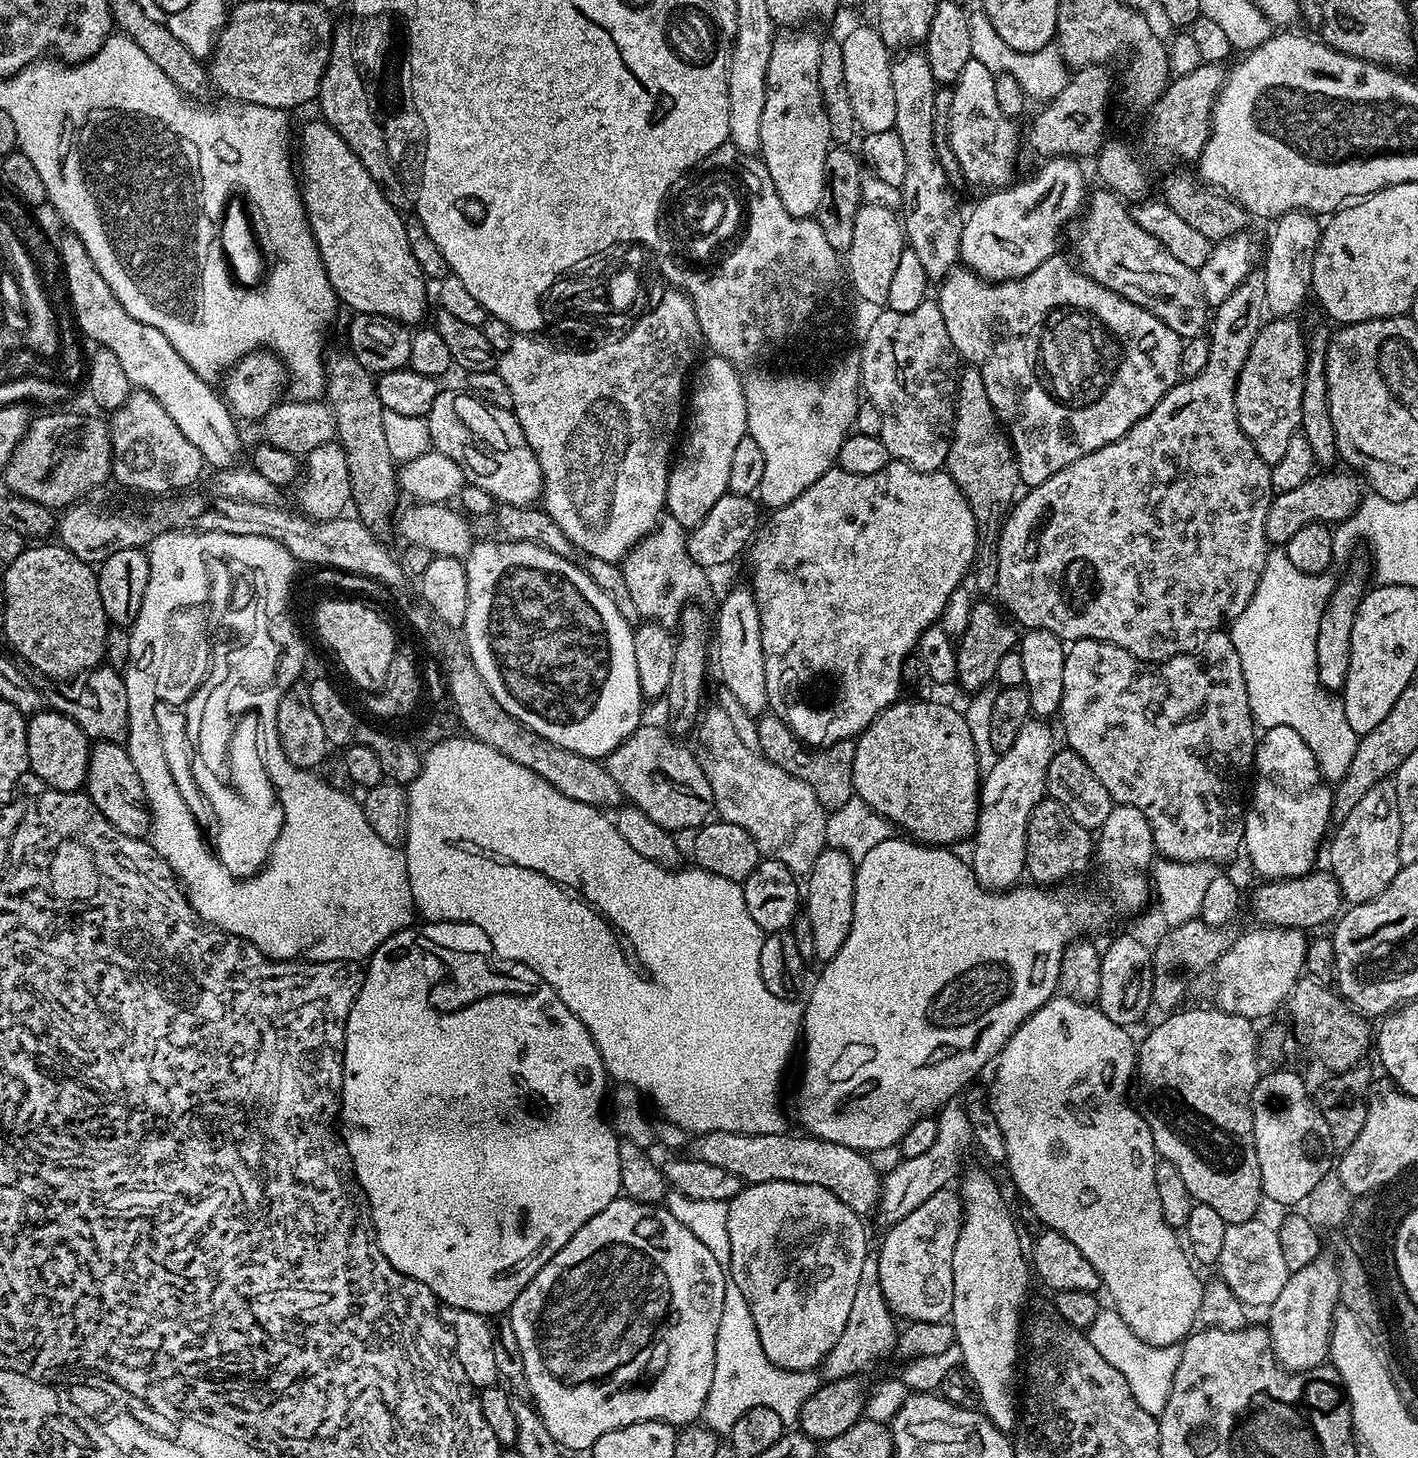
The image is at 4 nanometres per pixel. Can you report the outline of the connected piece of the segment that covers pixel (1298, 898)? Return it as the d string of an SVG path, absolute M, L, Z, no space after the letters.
M1313 870L1299 878L1285 878L1282 880L1268 880L1260 882L1260 885L1252 892L1252 897L1247 897L1246 904L1252 907L1252 916L1256 919L1255 923L1260 926L1269 926L1280 928L1299 928L1303 930L1320 930L1323 924L1331 925L1333 921L1341 915L1342 907L1345 903L1344 895L1340 893L1340 888L1336 884L1335 878L1332 877L1331 871Z

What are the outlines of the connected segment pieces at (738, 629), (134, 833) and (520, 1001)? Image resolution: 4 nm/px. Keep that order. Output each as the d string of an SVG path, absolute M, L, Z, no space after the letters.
M751 587L732 588L714 618L714 664L720 667L723 691L738 700L741 709L756 718L768 708L766 666L762 654L762 622Z
M97 740L89 747L86 791L94 806L98 806L100 813L122 834L133 838L149 835L152 814L144 799L142 778L138 778L138 770L134 770L134 762L130 762L130 754L123 743Z
M420 922L420 925L418 924L403 928L390 938L386 938L386 942L382 942L382 946L378 946L378 950L374 950L372 955L367 957L364 981L350 1006L350 1014L346 1018L346 1038L344 1039L346 1063L340 1087L338 1132L348 1146L352 1169L356 1175L356 1181L360 1183L360 1190L368 1202L368 1209L372 1211L372 1225L376 1231L376 1241L382 1254L386 1254L386 1262L390 1262L390 1266L394 1266L394 1270L398 1270L404 1276L422 1282L422 1286L429 1288L441 1305L458 1310L470 1310L479 1316L496 1318L507 1313L508 1309L512 1307L514 1298L518 1298L518 1294L522 1294L522 1290L530 1282L530 1278L534 1278L534 1274L538 1274L538 1270L542 1270L542 1266L546 1266L546 1262L550 1262L550 1258L554 1258L554 1254L558 1254L558 1250L562 1250L562 1246L566 1246L566 1242L570 1242L570 1238L574 1238L574 1234L578 1234L578 1230L582 1230L582 1226L586 1222L590 1222L590 1218L594 1218L594 1214L606 1210L606 1206L610 1206L610 1202L614 1202L621 1195L620 1175L618 1174L620 1140L615 1131L610 1129L609 1121L605 1117L604 1120L600 1117L600 1107L603 1104L605 1107L606 1104L606 1088L604 1092L606 1073L602 1058L598 1054L598 1046L592 1035L589 1034L588 1028L582 1026L582 1022L578 1022L578 1018L574 1018L574 1014L570 1014L566 1002L562 1002L562 998L558 998L558 994L554 994L552 987L527 964L516 964L512 960L503 960L494 950L490 938L486 938L486 934L482 930L478 930L478 926L455 924L454 922L438 922L437 924Z

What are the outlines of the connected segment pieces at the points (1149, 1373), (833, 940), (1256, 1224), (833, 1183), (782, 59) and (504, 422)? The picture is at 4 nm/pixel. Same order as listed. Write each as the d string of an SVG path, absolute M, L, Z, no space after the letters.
M1111 1306L1101 1307L1098 1318L1090 1322L1086 1330L1090 1346L1126 1378L1126 1386L1130 1386L1130 1394L1134 1394L1134 1402L1146 1410L1146 1414L1159 1418L1166 1406L1166 1398L1170 1396L1170 1386L1174 1382L1174 1370L1178 1370L1180 1344L1170 1346L1154 1346L1142 1342L1126 1322L1122 1322L1122 1314L1118 1314Z
M827 846L818 854L814 866L806 874L806 915L814 929L816 960L827 962L842 950L842 942L850 934L854 918L854 890L856 889L856 864L842 850Z
M1260 1218L1227 1225L1216 1266L1220 1268L1219 1277L1234 1291L1235 1297L1258 1309L1267 1308L1278 1298L1290 1275L1276 1228Z
M714 1130L697 1135L691 1141L690 1151L695 1159L710 1162L710 1166L722 1166L722 1170L730 1170L730 1174L738 1174L745 1185L798 1182L822 1186L842 1198L842 1202L846 1202L846 1206L850 1206L850 1210L854 1210L861 1218L867 1217L867 1212L877 1207L882 1176L865 1153L817 1140L815 1136L807 1134L788 1135L784 1132L758 1134Z
M812 32L801 36L777 35L766 66L766 106L762 106L762 138L758 153L782 198L782 206L794 218L815 217L824 193L826 154L832 140L830 118L822 102L818 82L821 37Z
M442 390L434 406L430 406L426 417L428 438L429 441L434 442L435 451L452 456L454 462L462 466L465 481L474 486L482 486L482 490L497 497L500 504L513 504L523 508L535 505L542 496L544 475L538 466L538 458L534 450L530 450L530 442L525 441L526 434L522 434L522 426L516 423L516 417L510 414L509 409L497 408L479 398L468 400L469 393L464 392Z

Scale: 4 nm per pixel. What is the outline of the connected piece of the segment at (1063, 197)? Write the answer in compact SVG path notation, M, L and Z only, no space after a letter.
M1054 156L1045 159L1041 164L1044 165L1029 180L989 191L988 197L978 201L973 206L972 213L964 216L964 229L960 239L960 260L963 267L973 272L975 276L993 282L1017 280L1030 274L1030 270L1038 270L1038 266L1042 266L1046 258L1057 255L1056 239L1060 236L1060 227L1085 207L1090 195L1090 187L1088 188L1087 182L1084 181L1084 172L1080 169L1079 159Z

